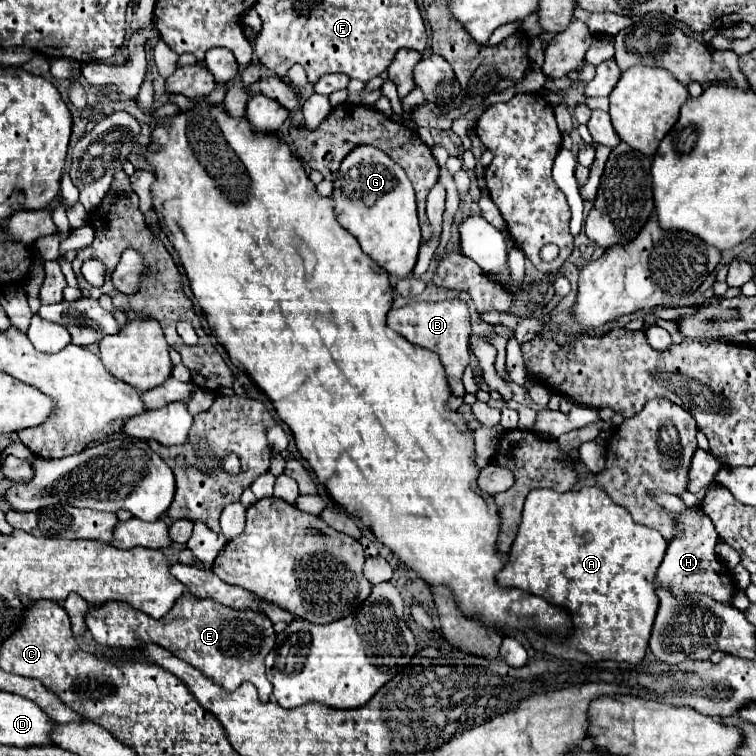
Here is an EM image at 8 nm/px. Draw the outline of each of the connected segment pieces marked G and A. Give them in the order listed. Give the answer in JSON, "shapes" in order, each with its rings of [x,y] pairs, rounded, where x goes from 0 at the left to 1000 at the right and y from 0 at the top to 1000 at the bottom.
{"shapes":[[[[492,192],[471,194],[442,237],[439,266],[447,295],[474,316],[481,335],[516,364],[540,366],[545,361],[558,311],[550,287],[548,250],[526,216]]],[[[783,642],[749,652],[706,647],[696,657],[690,692],[677,718],[672,745],[659,758],[659,771],[693,779],[704,787],[720,790],[730,800],[751,806],[759,824],[757,848],[783,866],[786,874],[810,872],[841,880],[852,872],[870,808],[865,761],[881,726],[884,716],[868,700],[839,692],[831,673],[815,668],[794,644]]]]}

